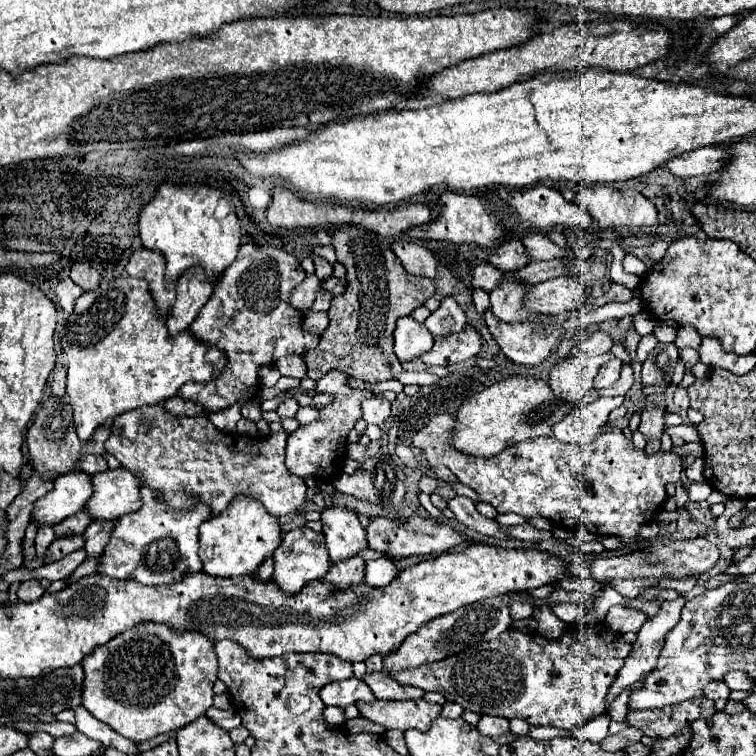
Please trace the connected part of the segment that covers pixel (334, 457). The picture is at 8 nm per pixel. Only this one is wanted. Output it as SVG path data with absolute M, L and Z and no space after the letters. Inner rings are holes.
M338 371L328 373L324 379L318 381L316 389L320 393L334 393L336 401L326 405L320 411L318 421L310 423L310 425L300 425L294 433L290 433L288 443L286 443L286 467L290 469L292 475L298 477L318 477L322 481L328 481L334 477L334 473L338 475L338 471L342 469L342 463L346 459L346 437L348 431L354 427L354 423L362 417L362 409L360 409L360 401L362 397L370 397L370 391L356 391L350 389L346 383L348 375L342 375Z

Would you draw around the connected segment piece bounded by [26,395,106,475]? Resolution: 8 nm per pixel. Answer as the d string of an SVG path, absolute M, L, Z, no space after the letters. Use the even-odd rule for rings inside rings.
M50 395L50 397L40 405L34 423L28 427L26 443L28 443L28 449L30 449L34 467L36 467L38 471L42 471L44 475L50 475L52 471L58 473L58 475L60 475L60 473L74 471L74 459L72 459L72 457L76 457L76 455L82 455L82 453L102 455L102 453L106 453L106 449L104 449L104 439L102 439L100 435L94 435L90 441L80 443L75 427L72 425L70 405L68 405L64 399L58 399L58 397L54 397L54 395Z

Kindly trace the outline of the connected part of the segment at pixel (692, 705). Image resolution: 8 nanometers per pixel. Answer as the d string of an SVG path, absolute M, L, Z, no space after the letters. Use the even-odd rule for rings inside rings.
M706 697L688 699L664 709L632 709L628 711L628 725L642 729L644 735L666 737L681 731L699 718L709 719L716 712L715 702Z

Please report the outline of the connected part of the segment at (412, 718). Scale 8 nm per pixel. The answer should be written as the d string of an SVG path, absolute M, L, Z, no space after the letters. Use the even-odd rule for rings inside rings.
M376 699L374 703L358 701L356 707L360 709L360 715L386 727L386 729L418 729L428 731L432 721L440 715L442 707L436 703L428 703L424 699L414 701L382 701Z

